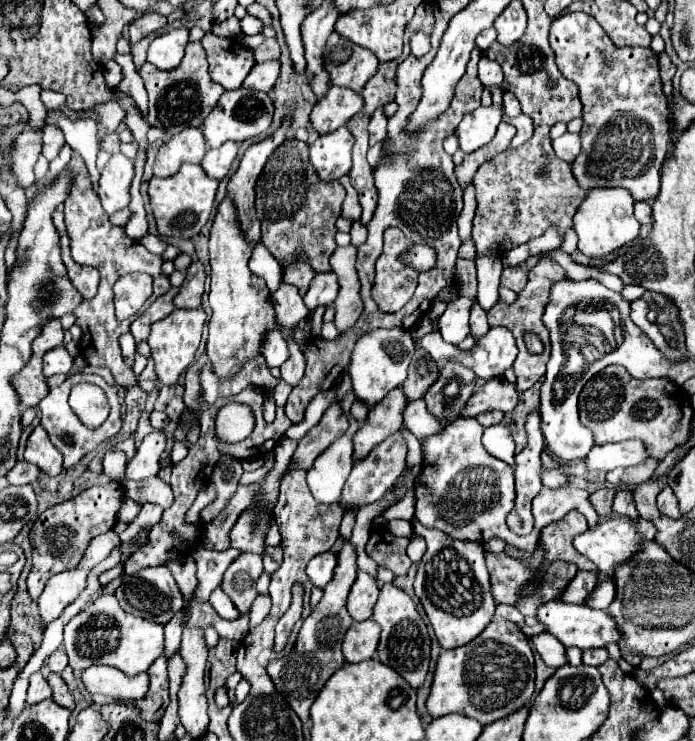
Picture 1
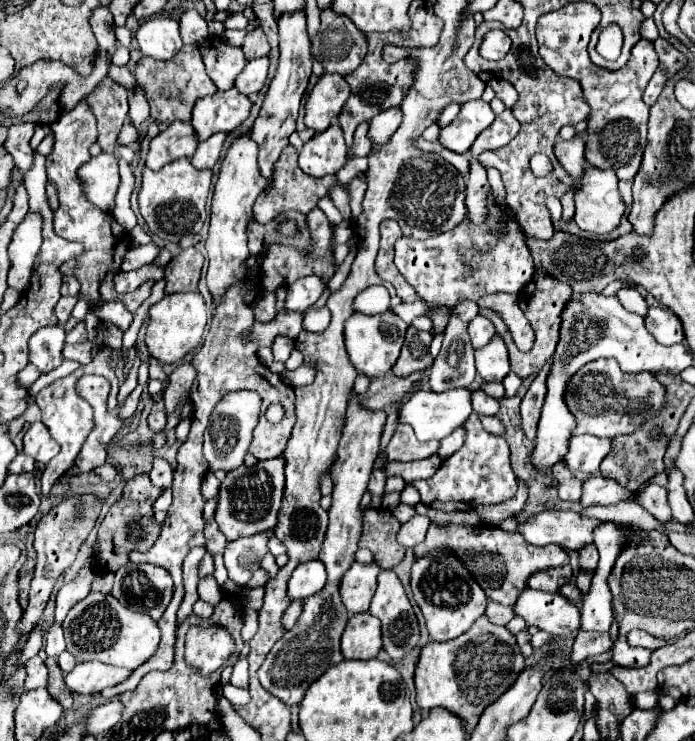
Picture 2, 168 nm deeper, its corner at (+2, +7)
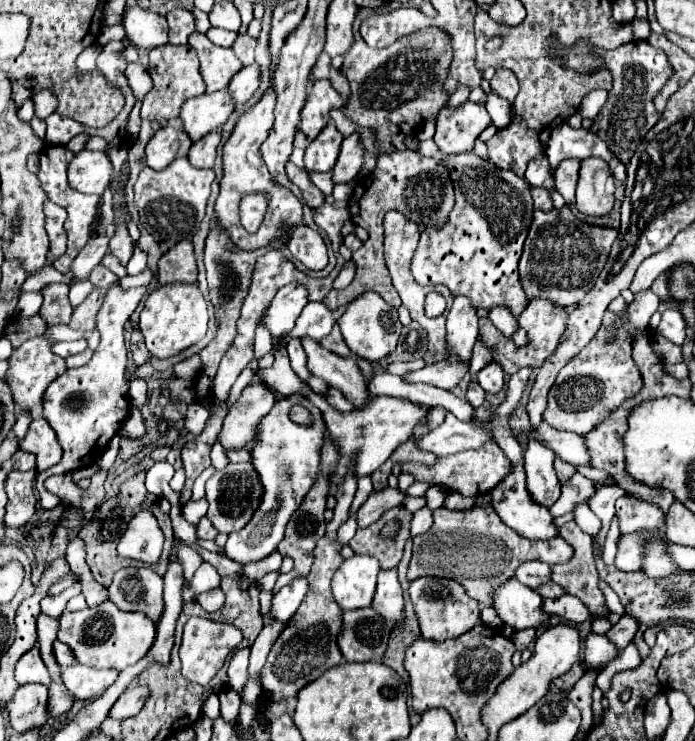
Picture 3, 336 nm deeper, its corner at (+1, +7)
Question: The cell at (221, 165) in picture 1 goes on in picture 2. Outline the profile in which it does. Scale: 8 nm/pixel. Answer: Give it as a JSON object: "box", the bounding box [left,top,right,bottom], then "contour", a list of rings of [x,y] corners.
{"box":[191,132,227,168],"contour":[[[217,132],[209,140],[201,142],[199,148],[197,148],[197,152],[191,158],[191,164],[195,168],[213,168],[219,162],[219,156],[221,156],[225,138],[227,138],[225,132]]]}

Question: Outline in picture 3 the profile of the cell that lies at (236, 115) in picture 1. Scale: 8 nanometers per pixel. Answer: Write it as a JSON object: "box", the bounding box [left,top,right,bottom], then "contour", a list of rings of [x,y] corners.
{"box":[180,90,234,142],"contour":[[[228,90],[202,94],[182,104],[182,110],[180,110],[182,128],[194,142],[206,136],[208,132],[220,128],[232,112],[234,112],[234,100],[230,98]]]}

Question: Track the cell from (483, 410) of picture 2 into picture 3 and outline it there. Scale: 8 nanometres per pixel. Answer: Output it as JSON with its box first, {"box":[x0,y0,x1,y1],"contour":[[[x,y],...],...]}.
{"box":[468,382,486,408],"contour":[[[472,382],[470,386],[468,386],[468,402],[474,406],[474,408],[478,408],[482,402],[484,402],[484,396],[486,396],[486,392],[480,388],[480,384],[478,382]]]}

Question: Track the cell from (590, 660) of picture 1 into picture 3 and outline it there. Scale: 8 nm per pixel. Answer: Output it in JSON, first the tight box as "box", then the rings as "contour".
{"box":[606,616,638,648],"contour":[[[622,616],[614,626],[612,626],[612,630],[606,634],[610,640],[614,640],[614,644],[618,644],[618,648],[626,648],[630,642],[632,642],[632,638],[634,638],[634,634],[636,634],[636,630],[638,630],[638,620],[634,620],[632,616]]]}

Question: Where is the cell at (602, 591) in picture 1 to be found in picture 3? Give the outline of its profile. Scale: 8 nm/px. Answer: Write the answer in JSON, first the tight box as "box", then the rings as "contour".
{"box":[536,582,566,598],"contour":[[[554,582],[540,584],[540,588],[536,588],[536,592],[538,592],[540,596],[544,596],[544,598],[558,598],[558,596],[566,594],[566,592],[562,592],[562,588],[560,588],[558,584],[554,584]]]}

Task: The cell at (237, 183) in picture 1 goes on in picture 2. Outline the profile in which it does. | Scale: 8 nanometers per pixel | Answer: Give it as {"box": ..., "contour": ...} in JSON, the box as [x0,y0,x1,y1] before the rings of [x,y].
{"box":[251,10,313,178],"contour":[[[305,10],[289,12],[279,16],[279,66],[277,74],[269,84],[263,108],[259,112],[259,118],[255,120],[255,126],[251,130],[251,140],[259,146],[259,172],[263,178],[269,178],[273,172],[273,164],[277,162],[281,150],[289,144],[289,136],[295,132],[295,120],[299,112],[301,96],[307,88],[309,76],[311,76],[311,64],[313,56],[309,50],[309,36],[307,36],[307,18]]]}

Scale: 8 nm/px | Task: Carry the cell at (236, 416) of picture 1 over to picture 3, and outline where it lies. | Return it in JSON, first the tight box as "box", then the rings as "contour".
{"box":[220,386,274,448],"contour":[[[246,386],[224,418],[220,442],[224,448],[244,448],[252,442],[262,416],[274,406],[274,394],[262,386]]]}

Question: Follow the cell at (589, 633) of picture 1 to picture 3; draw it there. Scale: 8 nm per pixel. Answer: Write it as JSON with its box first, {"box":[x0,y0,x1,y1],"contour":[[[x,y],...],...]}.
{"box":[492,578,548,630],"contour":[[[510,578],[492,592],[492,608],[498,618],[514,630],[538,628],[548,624],[548,614],[542,610],[542,596]]]}

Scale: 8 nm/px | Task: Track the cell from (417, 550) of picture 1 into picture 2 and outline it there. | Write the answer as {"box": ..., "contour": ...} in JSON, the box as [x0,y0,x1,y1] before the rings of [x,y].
{"box":[397,514,431,550],"contour":[[[415,514],[409,522],[405,522],[401,526],[401,530],[397,534],[397,542],[403,544],[405,548],[411,548],[413,550],[417,544],[421,544],[425,540],[425,532],[427,532],[429,524],[431,524],[429,518]]]}

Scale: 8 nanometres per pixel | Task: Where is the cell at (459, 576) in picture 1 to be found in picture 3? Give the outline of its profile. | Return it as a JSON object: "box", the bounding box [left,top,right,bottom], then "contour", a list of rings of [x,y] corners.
{"box":[408,578,480,640],"contour":[[[418,578],[410,582],[408,588],[420,632],[424,638],[430,640],[448,640],[448,638],[458,638],[466,634],[470,628],[474,628],[480,622],[480,608],[476,600],[470,600],[466,592],[462,592],[462,586],[454,580],[446,578]]]}

